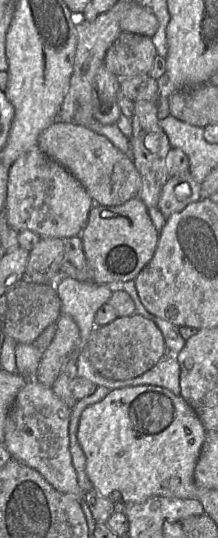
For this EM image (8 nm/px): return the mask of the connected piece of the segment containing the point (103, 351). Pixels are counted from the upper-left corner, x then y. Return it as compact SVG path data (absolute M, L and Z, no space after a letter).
M135 313L95 327L87 340L87 357L102 377L121 381L136 378L154 367L167 353L164 337L154 322Z

